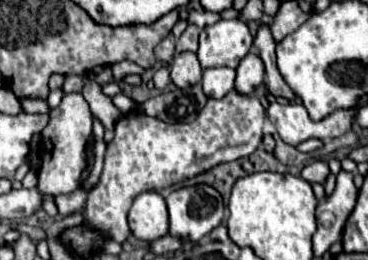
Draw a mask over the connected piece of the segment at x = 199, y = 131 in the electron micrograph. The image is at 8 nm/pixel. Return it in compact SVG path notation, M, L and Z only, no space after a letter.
M237 91L227 93L223 99L209 99L191 125L169 125L141 111L125 113L115 125L115 139L107 145L101 179L87 197L85 223L109 231L117 243L123 243L130 234L127 213L139 193L153 191L155 187L171 187L219 163L249 157L261 143L263 121L265 109L261 101L255 95Z

